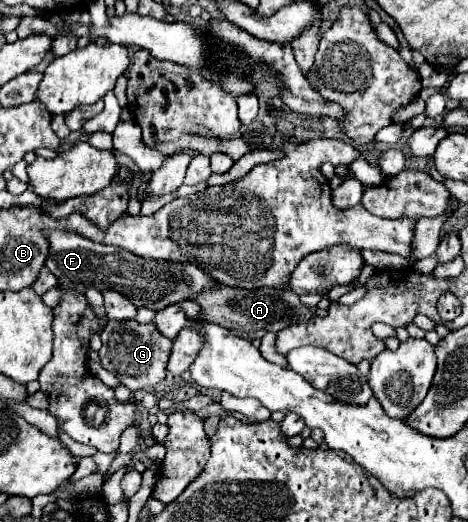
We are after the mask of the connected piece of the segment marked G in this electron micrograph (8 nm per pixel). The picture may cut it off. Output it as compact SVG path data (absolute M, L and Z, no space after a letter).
M108 321L104 331L100 333L102 339L102 349L98 351L100 355L100 365L114 373L122 385L126 385L130 391L138 391L142 387L150 387L160 383L166 377L166 363L170 357L172 341L164 337L156 325L150 323L138 323L138 321Z

